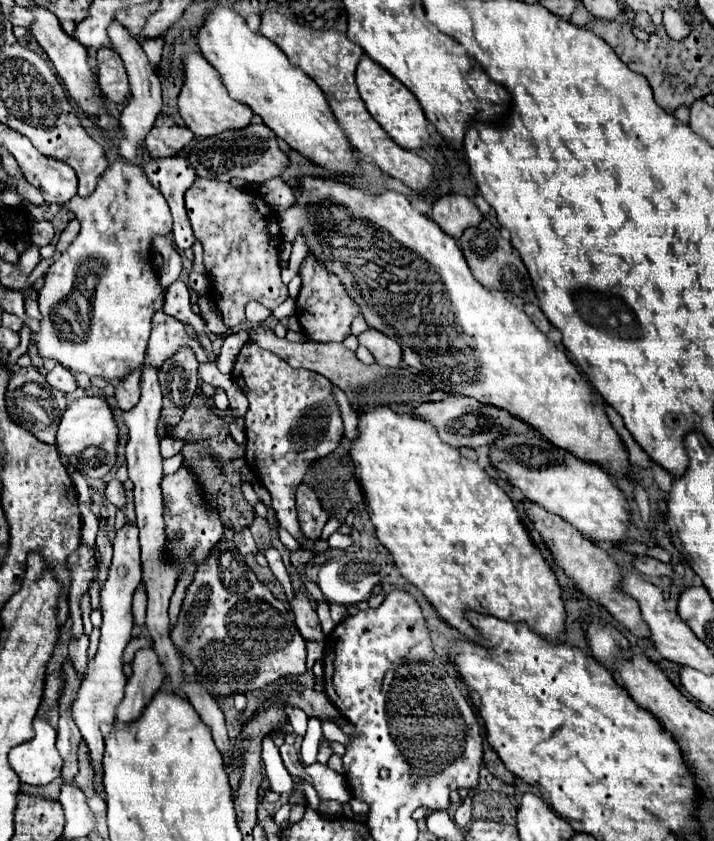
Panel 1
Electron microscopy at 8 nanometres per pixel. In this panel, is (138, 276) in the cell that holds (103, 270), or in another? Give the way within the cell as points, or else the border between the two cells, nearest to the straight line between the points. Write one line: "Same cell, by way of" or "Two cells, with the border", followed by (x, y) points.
Same cell, by way of (133, 271)

